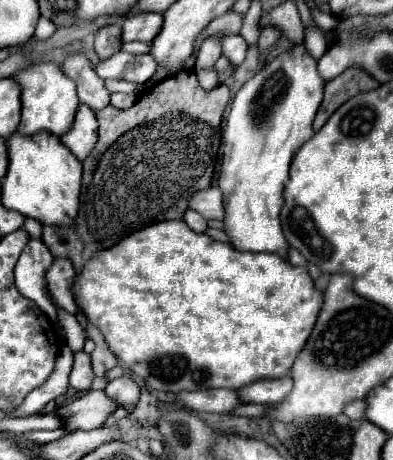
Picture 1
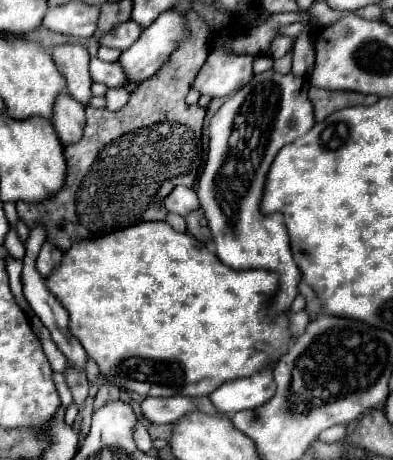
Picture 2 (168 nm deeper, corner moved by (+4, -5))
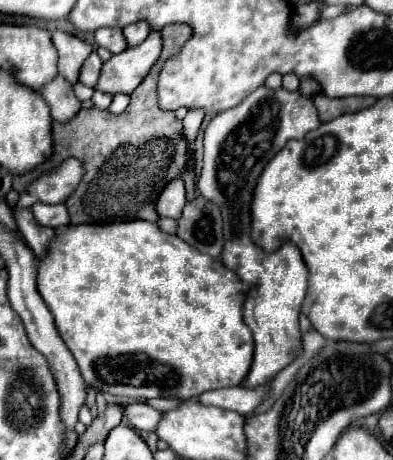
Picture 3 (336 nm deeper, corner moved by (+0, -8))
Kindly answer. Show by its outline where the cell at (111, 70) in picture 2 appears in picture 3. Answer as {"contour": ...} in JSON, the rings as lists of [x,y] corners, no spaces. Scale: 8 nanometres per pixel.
{"contour":[[[92,52],[90,58],[84,62],[84,66],[80,70],[80,82],[94,88],[96,82],[98,82],[100,70],[102,70],[102,60],[100,60],[100,56],[96,52]]]}

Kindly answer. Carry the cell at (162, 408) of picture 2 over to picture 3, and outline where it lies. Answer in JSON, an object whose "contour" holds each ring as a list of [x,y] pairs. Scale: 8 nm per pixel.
{"contour":[[[134,402],[124,406],[124,416],[128,418],[128,424],[136,430],[156,430],[156,426],[162,420],[162,412],[148,406],[146,402]]]}

